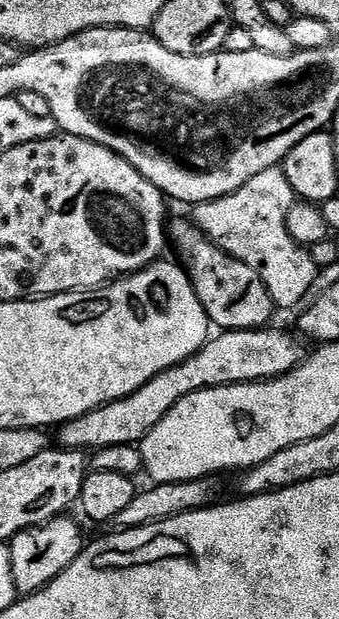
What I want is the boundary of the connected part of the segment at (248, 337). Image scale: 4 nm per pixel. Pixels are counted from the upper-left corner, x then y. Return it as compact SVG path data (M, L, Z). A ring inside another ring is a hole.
M275 326L220 331L215 334L219 336L212 335L192 356L185 358L185 362L149 378L141 390L97 410L89 410L89 414L81 414L81 418L58 425L58 447L78 452L87 448L98 450L109 446L138 445L149 430L153 430L153 426L157 426L157 422L161 422L161 418L165 418L165 414L181 402L181 398L189 398L189 394L197 394L197 390L230 384L256 384L259 380L288 376L309 355L308 345L292 332L278 332Z

